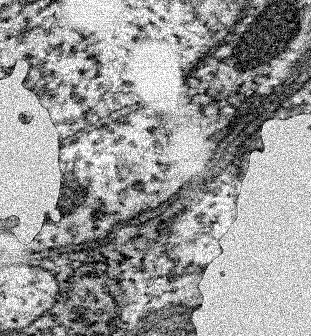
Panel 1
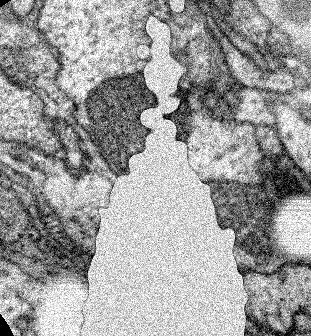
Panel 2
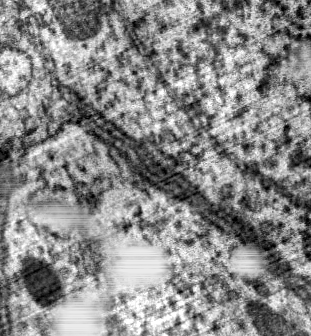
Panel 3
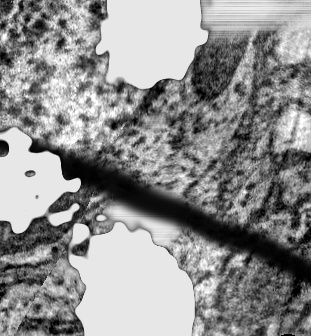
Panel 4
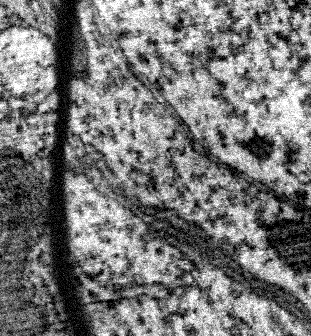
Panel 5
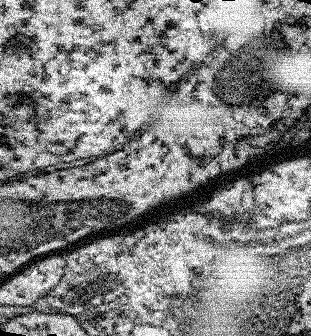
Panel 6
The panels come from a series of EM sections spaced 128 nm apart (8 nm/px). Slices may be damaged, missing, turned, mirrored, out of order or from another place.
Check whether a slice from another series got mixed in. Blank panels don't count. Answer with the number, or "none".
2

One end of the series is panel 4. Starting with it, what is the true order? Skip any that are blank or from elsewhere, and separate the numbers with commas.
4, 6, 1, 5, 3

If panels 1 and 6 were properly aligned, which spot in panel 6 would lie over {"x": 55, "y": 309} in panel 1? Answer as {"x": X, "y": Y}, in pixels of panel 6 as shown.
{"x": 62, "y": 281}

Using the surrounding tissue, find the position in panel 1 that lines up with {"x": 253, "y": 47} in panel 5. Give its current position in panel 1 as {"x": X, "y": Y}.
{"x": 64, "y": 40}

